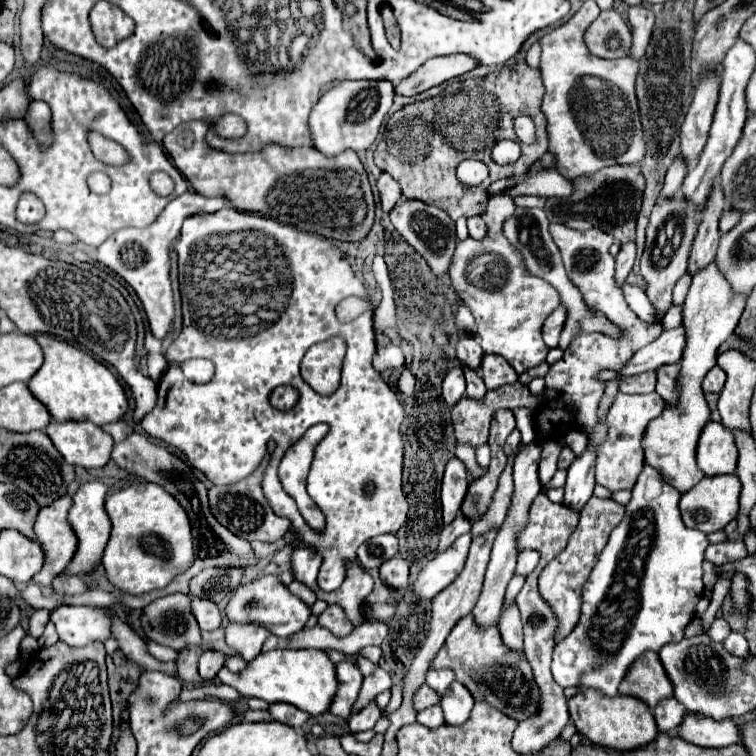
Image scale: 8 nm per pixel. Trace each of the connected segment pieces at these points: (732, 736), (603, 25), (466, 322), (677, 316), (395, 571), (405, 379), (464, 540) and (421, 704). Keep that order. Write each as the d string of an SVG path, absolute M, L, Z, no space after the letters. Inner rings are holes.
M686 714L682 720L682 726L678 726L676 732L682 740L706 748L722 748L736 744L738 738L738 728L734 726L732 720L722 720L714 722L712 718L702 718L702 714Z
M606 10L590 24L584 42L594 56L624 58L632 44L632 34L616 10Z
M460 302L460 308L458 308L458 312L456 312L456 326L460 328L460 330L470 330L470 334L476 334L476 330L474 330L474 316L468 312L468 308Z
M672 306L672 308L666 312L666 318L662 320L662 326L664 326L666 330L672 330L672 328L676 328L678 324L682 324L682 310L680 310L680 306Z
M394 556L390 560L386 560L380 566L380 578L382 582L392 588L392 590L404 590L408 584L408 562L400 556Z
M406 364L397 382L397 389L407 396L414 396L416 378L411 373L410 366Z
M470 534L460 536L450 548L436 554L436 558L426 564L426 568L420 572L412 588L418 600L434 598L440 590L444 590L450 582L454 582L454 578L462 572L462 566L466 562L470 540L472 540Z
M422 684L416 694L414 694L414 710L420 712L432 704L438 704L440 702L440 694L436 694L432 688L428 688L426 684Z

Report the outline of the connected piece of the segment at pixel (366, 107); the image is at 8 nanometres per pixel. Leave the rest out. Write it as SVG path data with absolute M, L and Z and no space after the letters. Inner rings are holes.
M344 80L330 88L310 112L308 128L318 152L336 156L344 150L364 152L376 140L384 114L394 102L394 86L386 80Z

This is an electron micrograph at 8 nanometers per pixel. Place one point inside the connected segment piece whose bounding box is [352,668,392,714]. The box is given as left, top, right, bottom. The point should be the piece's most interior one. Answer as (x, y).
(379, 681)

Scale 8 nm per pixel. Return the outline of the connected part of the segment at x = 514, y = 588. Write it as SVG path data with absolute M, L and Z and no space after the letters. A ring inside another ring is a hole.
M514 576L512 580L510 580L510 584L508 584L508 588L506 588L506 598L504 598L504 606L510 606L510 602L514 602L514 598L518 596L518 592L520 592L520 588L522 588L522 584L524 584L524 576Z

